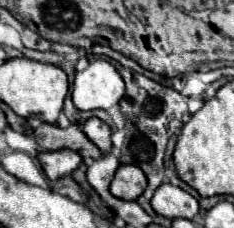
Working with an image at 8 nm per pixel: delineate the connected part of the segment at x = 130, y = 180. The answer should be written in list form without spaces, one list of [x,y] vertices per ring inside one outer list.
[[[119,165],[111,181],[111,195],[125,201],[135,201],[145,191],[145,187],[147,187],[147,177],[139,167]]]

